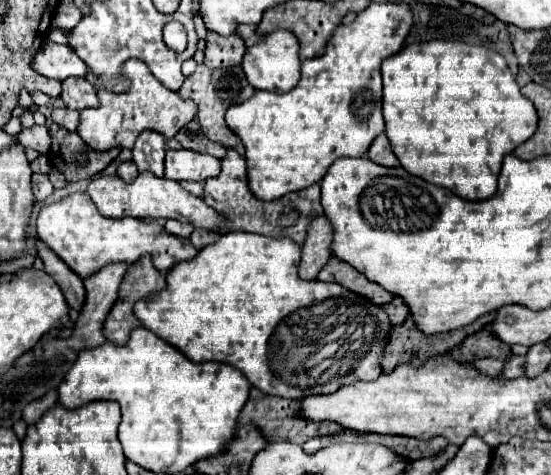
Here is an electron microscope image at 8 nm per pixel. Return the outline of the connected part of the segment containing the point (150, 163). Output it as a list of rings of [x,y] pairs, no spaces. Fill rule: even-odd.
[[[146,129],[138,135],[132,147],[132,161],[140,173],[150,171],[154,175],[164,175],[164,151],[176,147],[180,147],[176,139],[166,139],[162,133]]]

